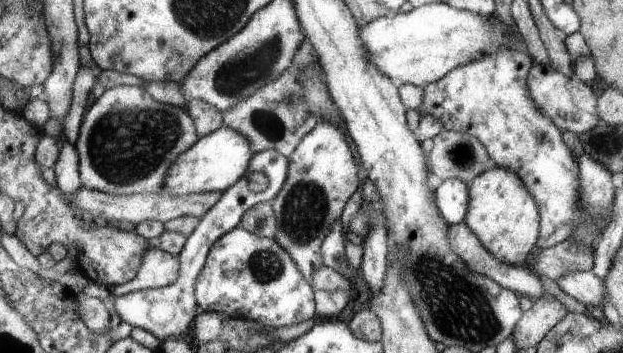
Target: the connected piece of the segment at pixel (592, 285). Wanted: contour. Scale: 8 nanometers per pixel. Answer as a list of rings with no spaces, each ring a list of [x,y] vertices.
[[[591,270],[561,277],[557,285],[564,293],[583,302],[585,306],[595,305],[601,308],[601,303],[605,301],[604,280],[599,279]]]

